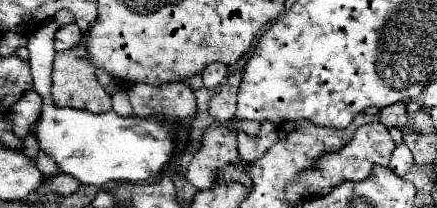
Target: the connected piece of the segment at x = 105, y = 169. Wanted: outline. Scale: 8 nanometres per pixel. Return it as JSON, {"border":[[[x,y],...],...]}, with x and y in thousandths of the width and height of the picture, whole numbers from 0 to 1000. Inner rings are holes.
{"border":[[[126,96],[103,106],[66,173],[66,298],[80,442],[98,471],[94,567],[80,596],[89,712],[117,740],[130,798],[172,846],[185,885],[240,885],[240,875],[336,875],[355,865],[400,750],[400,654],[373,567],[318,567],[272,558],[259,529],[213,548],[176,519],[130,519],[117,471],[117,327],[126,279],[121,183],[135,144]]]}

